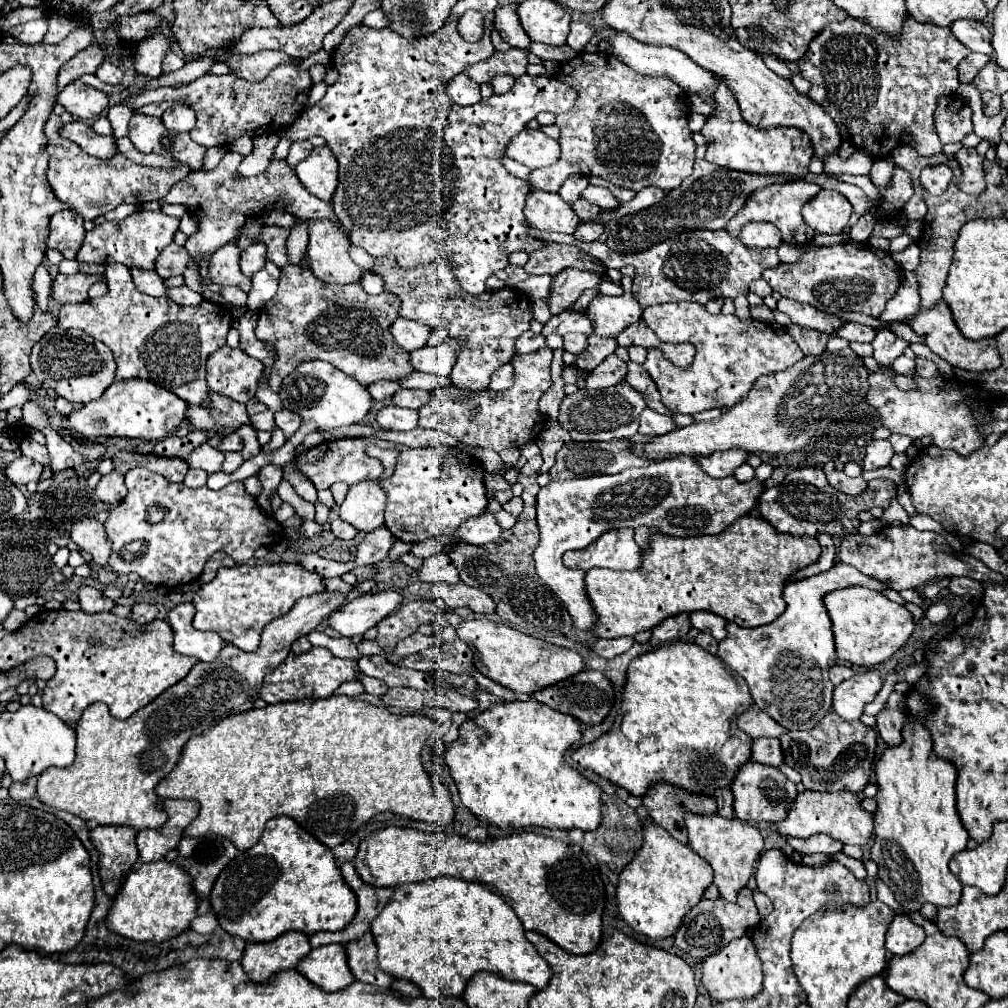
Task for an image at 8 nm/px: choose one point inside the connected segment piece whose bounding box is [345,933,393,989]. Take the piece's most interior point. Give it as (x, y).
(361, 954)

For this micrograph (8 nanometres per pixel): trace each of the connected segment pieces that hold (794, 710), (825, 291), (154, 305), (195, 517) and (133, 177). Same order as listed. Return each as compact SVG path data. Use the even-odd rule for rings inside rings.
M833 565L829 571L801 579L801 581L789 581L785 585L783 591L783 599L787 603L787 609L783 611L781 617L777 617L775 621L755 627L755 629L747 629L741 627L737 623L727 623L727 637L719 643L719 657L735 671L739 673L751 691L753 701L761 707L761 711L765 711L771 719L775 719L779 725L783 725L787 731L797 731L797 729L813 729L813 725L817 725L821 721L821 717L825 717L825 713L829 713L831 709L831 693L833 693L833 683L829 679L829 667L833 667L837 663L837 655L835 655L835 643L833 643L833 631L831 631L831 619L825 611L825 605L821 603L821 597L833 589L841 589L841 587L851 587L851 585L863 585L875 591L883 591L887 585L859 573L857 569L853 569L851 565Z
M841 243L841 245L833 245L833 247L817 247L817 249L809 249L797 263L779 263L773 269L765 269L763 279L771 285L773 291L779 291L781 297L793 299L793 301L801 301L801 303L809 303L819 311L825 313L851 313L851 311L859 311L865 315L873 315L879 317L885 309L885 303L895 295L897 287L901 285L901 267L891 259L889 253L871 247L869 243Z
M107 263L107 287L109 287L107 293L99 299L89 299L79 305L63 305L59 311L59 325L65 329L71 327L83 329L85 333L103 341L113 351L117 363L117 377L115 377L117 381L145 379L167 391L173 391L177 397L181 397L191 405L201 405L205 409L211 409L209 387L205 381L205 363L211 353L215 353L219 347L225 345L225 337L233 323L229 307L219 303L209 303L209 301L203 301L201 305L195 307L181 307L169 301L169 297L163 299L149 297L137 291L137 287L131 281L129 269L121 263Z
M135 467L127 471L125 485L129 489L125 501L115 505L105 521L107 535L113 543L109 567L119 575L137 573L141 579L157 587L175 587L197 579L203 573L207 559L215 551L225 551L229 557L235 559L237 565L247 563L257 547L271 545L275 539L281 541L285 535L283 527L271 515L265 515L259 509L255 497L243 489L243 483L229 483L219 491L213 491L209 487L191 489L183 483L171 483L159 473Z
M53 113L47 123L45 123L45 135L47 135L47 153L49 153L49 169L47 169L47 179L49 179L49 185L55 193L55 197L63 203L69 205L69 209L77 211L85 221L93 221L97 217L103 217L105 213L109 213L111 209L115 209L117 205L121 203L133 203L133 205L141 205L141 203L147 203L147 201L155 201L155 199L161 199L165 197L165 193L177 183L181 181L189 171L185 169L185 165L177 167L177 169L149 169L149 167L143 167L143 165L135 165L131 163L129 159L121 157L117 153L117 157L111 157L107 161L99 161L97 157L89 157L79 145L75 145L73 141L61 137L61 119Z

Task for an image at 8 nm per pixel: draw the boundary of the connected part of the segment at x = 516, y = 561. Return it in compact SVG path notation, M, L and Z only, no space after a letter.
M519 471L519 483L523 485L521 497L525 501L525 509L517 517L517 523L511 529L501 533L501 537L497 539L499 547L495 553L487 553L483 547L469 545L469 543L447 545L445 553L455 563L463 583L485 589L485 593L493 597L495 613L501 617L503 623L507 623L509 627L525 635L569 647L573 643L571 639L567 641L553 641L553 639L563 639L571 633L573 629L571 615L565 609L565 605L559 601L559 597L547 585L543 585L543 581L537 577L535 563L533 563L533 549L537 547L537 537L539 537L537 521L535 521L535 497L539 491L539 483L535 479L537 475L539 473L535 473L533 477L525 477Z

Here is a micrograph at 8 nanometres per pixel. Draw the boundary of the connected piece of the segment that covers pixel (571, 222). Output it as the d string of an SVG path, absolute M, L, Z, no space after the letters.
M535 189L527 197L525 219L535 229L569 233L569 235L573 235L581 223L571 205L565 203L559 197L559 193L545 193Z

